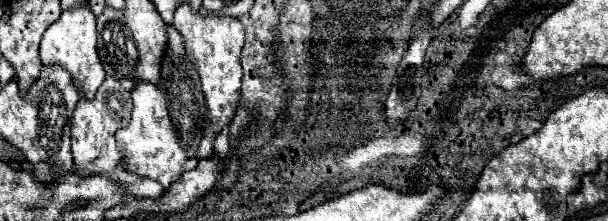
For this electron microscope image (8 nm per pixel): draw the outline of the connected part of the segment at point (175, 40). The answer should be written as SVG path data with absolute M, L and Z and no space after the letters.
M168 26L168 50L162 62L162 78L164 80L160 84L140 82L136 90L132 90L132 100L134 100L132 120L126 128L116 132L116 142L118 148L122 150L124 168L128 172L142 178L158 180L164 188L168 188L172 182L180 178L184 170L192 170L198 164L196 150L202 140L202 124L204 124L204 96L200 92L200 78L196 74L196 68L188 60L184 52L184 40L174 26Z

